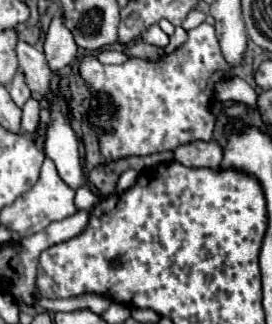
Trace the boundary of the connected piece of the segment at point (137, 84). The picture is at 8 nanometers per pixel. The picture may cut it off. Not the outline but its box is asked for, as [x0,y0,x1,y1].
[80,23,230,161]

